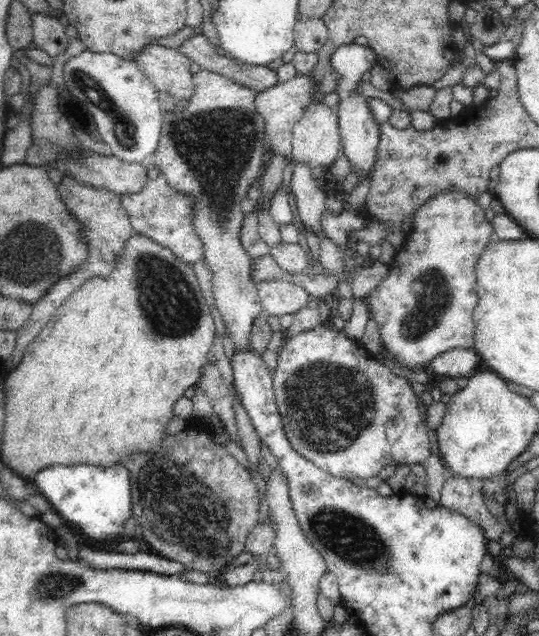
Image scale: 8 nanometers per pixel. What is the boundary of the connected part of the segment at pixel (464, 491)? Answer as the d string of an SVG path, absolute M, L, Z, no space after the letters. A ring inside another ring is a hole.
M447 476L442 484L440 506L458 512L468 519L475 521L484 531L487 542L499 542L505 531L499 521L490 514L480 491L475 491L466 478Z

